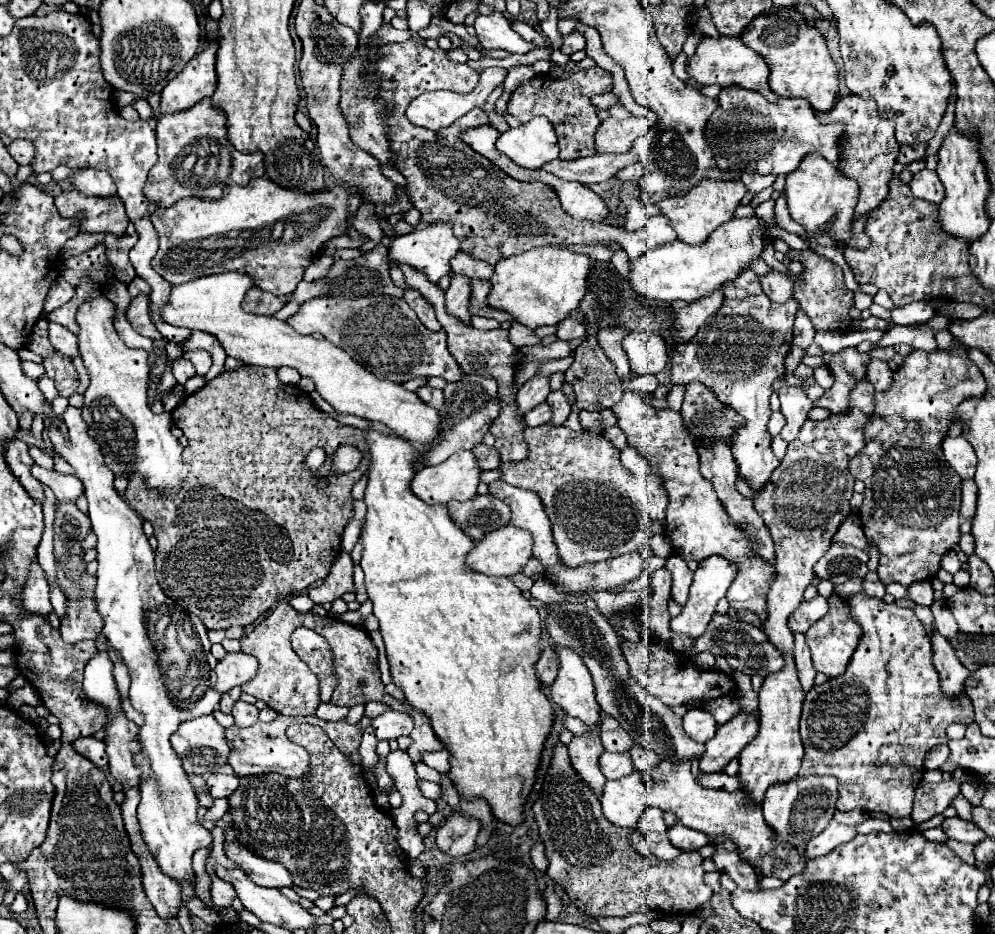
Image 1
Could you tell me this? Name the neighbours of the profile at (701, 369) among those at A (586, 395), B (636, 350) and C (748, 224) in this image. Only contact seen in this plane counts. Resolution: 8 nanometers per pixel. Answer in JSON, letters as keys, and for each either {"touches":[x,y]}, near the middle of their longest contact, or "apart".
{"A":"apart","B":{"touches":[669,359]},"C":{"touches":[735,276]}}

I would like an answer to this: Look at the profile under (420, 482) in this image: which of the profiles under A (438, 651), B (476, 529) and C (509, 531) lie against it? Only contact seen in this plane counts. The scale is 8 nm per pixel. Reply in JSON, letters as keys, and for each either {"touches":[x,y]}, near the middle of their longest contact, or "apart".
{"A":{"touches":[419,497]},"B":{"touches":[460,500]},"C":"apart"}

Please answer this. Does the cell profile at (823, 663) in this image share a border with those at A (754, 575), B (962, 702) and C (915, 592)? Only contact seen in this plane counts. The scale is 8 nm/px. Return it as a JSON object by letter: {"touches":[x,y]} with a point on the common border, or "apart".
{"A":"apart","B":{"touches":[857,642]},"C":"apart"}

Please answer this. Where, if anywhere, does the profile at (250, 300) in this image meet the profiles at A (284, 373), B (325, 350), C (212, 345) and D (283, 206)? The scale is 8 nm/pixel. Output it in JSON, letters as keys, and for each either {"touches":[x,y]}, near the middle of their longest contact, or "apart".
{"A":"apart","B":{"touches":[248,311]},"C":"apart","D":{"touches":[268,291]}}

